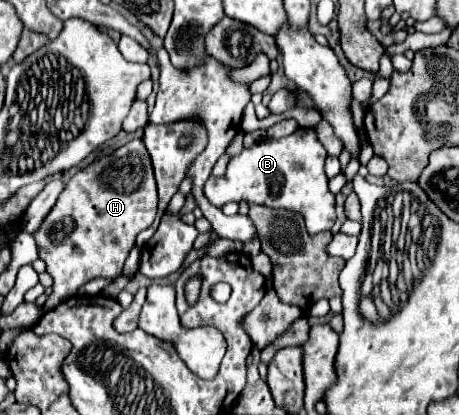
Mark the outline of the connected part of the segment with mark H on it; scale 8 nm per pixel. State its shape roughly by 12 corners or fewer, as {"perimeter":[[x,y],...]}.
{"perimeter":[[140,140],[66,184],[32,234],[52,310],[116,278],[158,208]]}

